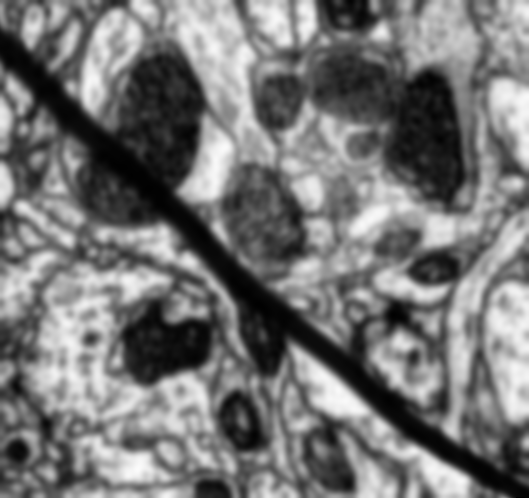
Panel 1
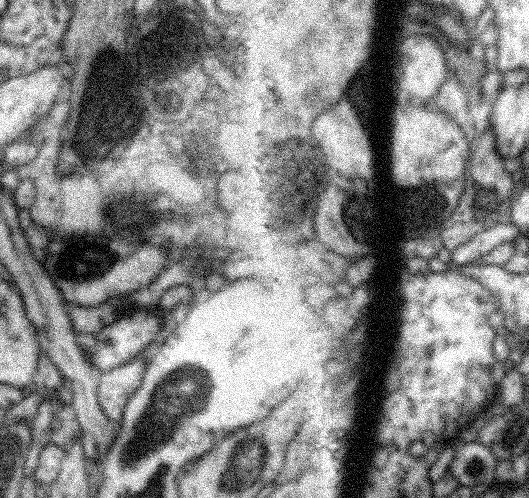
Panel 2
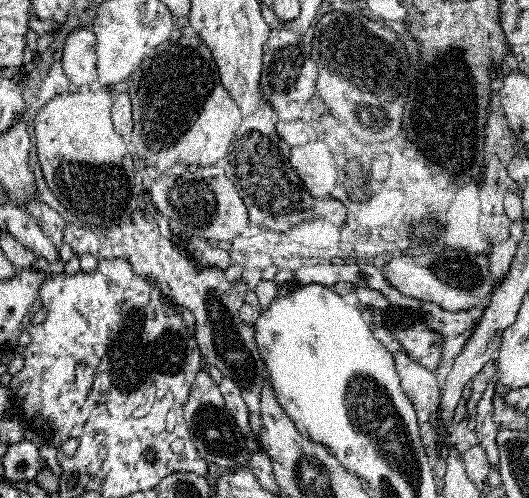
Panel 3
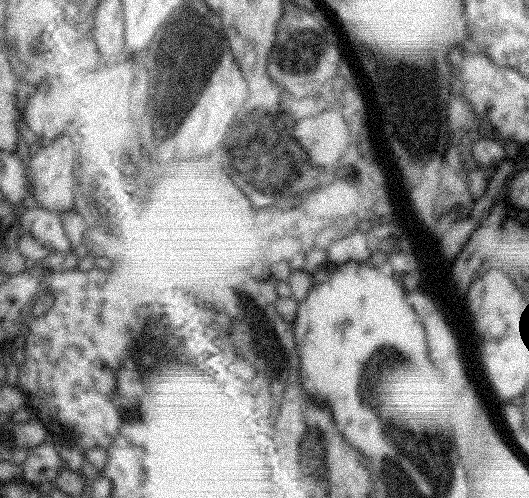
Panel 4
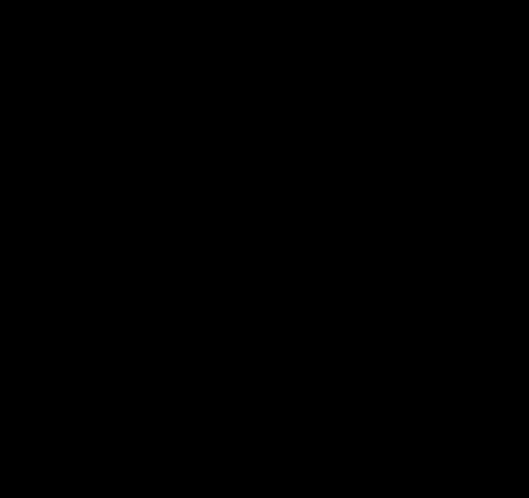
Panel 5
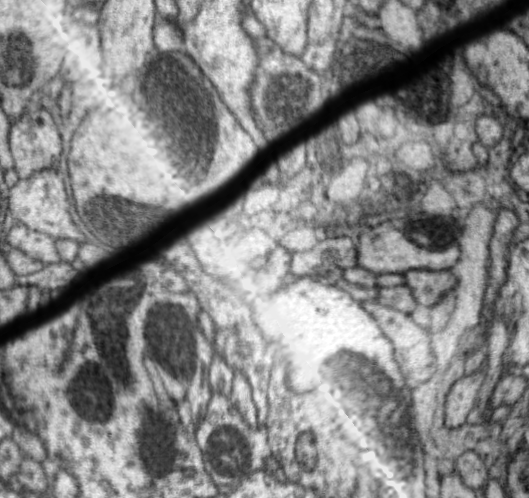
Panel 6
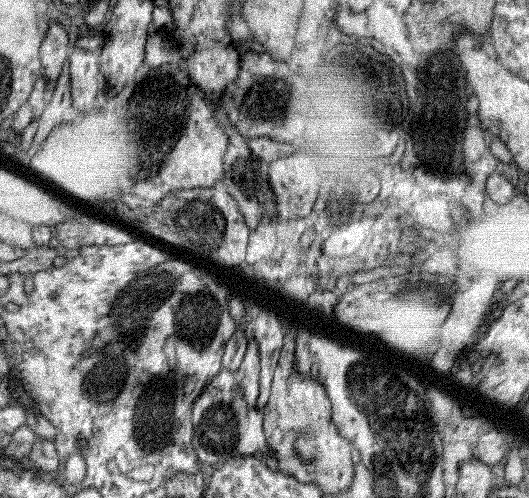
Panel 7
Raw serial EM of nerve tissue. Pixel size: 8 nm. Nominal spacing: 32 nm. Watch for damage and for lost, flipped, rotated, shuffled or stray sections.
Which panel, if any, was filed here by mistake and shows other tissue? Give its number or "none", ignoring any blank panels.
none

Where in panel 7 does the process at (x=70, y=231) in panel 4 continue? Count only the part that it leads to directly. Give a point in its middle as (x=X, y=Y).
(x=43, y=235)

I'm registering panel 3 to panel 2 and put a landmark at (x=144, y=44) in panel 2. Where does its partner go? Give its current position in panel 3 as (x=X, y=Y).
(x=389, y=50)

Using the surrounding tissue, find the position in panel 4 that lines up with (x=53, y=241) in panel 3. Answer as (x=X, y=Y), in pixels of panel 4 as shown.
(x=71, y=241)

